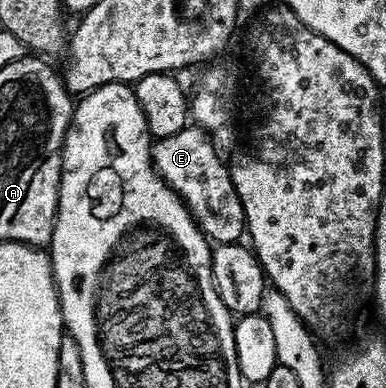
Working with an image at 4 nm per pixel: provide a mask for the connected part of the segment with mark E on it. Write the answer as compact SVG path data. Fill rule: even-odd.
M186 127L175 135L156 138L153 146L153 168L178 193L189 207L201 232L214 244L238 242L245 233L245 212L234 189L232 172L221 161L218 146L200 127Z

